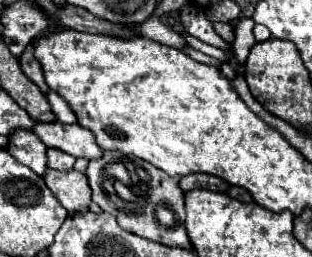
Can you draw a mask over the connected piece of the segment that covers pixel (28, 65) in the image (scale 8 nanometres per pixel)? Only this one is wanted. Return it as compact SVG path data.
M33 43L23 51L23 55L21 55L21 59L19 59L19 63L21 63L21 69L23 69L23 73L29 77L29 79L33 79L35 81L35 85L45 93L49 87L47 87L47 83L45 83L45 77L43 77L43 69L41 69L41 63L33 57Z

